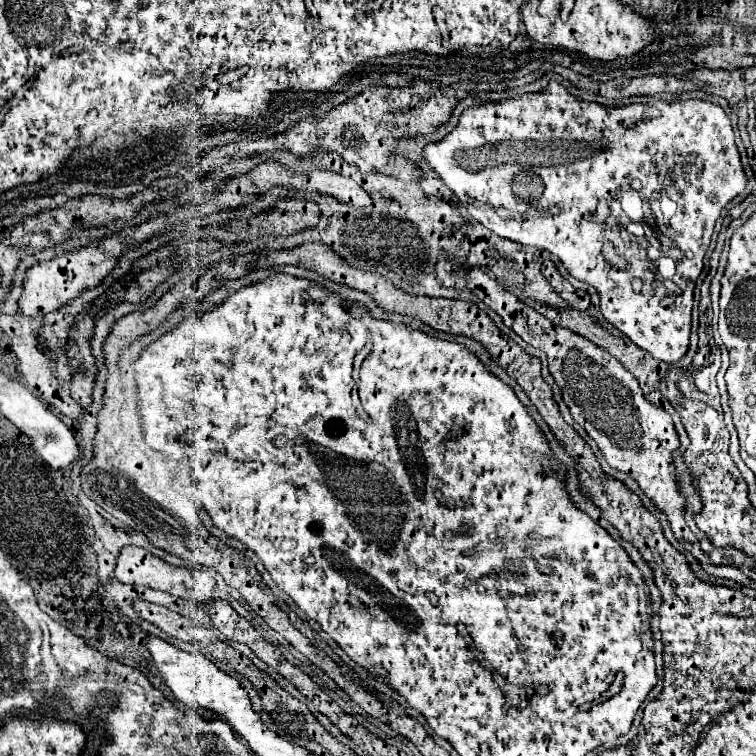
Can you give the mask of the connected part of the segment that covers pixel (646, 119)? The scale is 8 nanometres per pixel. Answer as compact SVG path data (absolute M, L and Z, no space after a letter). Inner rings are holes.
M552 81L546 91L542 93L528 93L522 97L514 99L504 99L498 103L482 103L478 107L470 107L462 113L458 127L440 143L426 145L424 147L424 157L430 163L430 167L442 177L442 181L454 191L454 195L464 203L468 213L480 221L484 227L494 231L498 237L530 245L542 251L548 251L556 255L568 273L592 285L598 295L600 295L600 311L604 319L614 325L624 337L628 337L634 345L640 349L648 351L652 357L674 363L680 357L686 355L688 351L688 335L690 335L690 313L692 313L692 303L694 303L694 281L702 273L702 259L704 253L710 245L710 235L714 229L714 223L724 209L724 205L740 195L746 189L746 175L744 167L740 163L738 149L734 145L734 131L730 127L728 115L722 111L722 107L706 101L680 101L680 103L662 103L656 100L650 105L624 105L616 109L602 107L598 103L588 103L588 101L578 101L574 99L560 83ZM604 247L610 247L610 253L604 251ZM606 255L612 255L612 259L622 259L624 265L608 263ZM668 257L674 261L674 275L664 277L664 267L668 267Z

